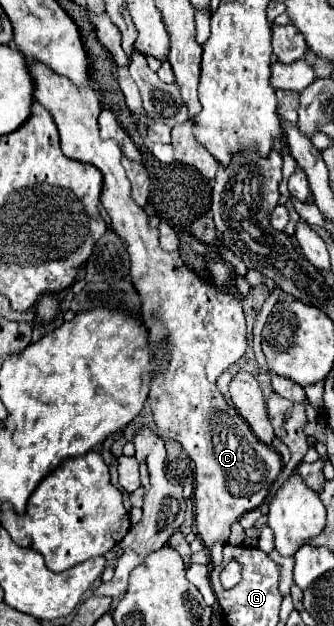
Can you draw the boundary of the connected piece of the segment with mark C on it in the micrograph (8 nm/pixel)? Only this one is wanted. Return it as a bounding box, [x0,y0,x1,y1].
[26,58,282,550]

